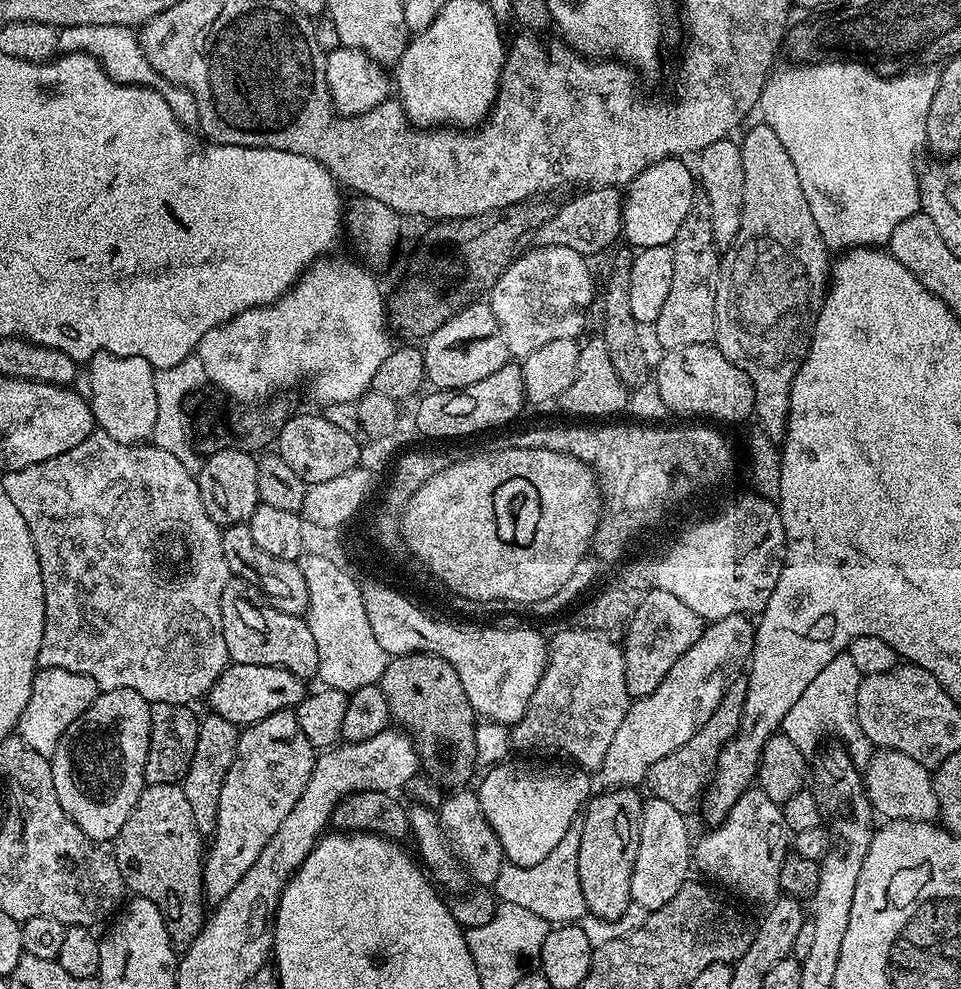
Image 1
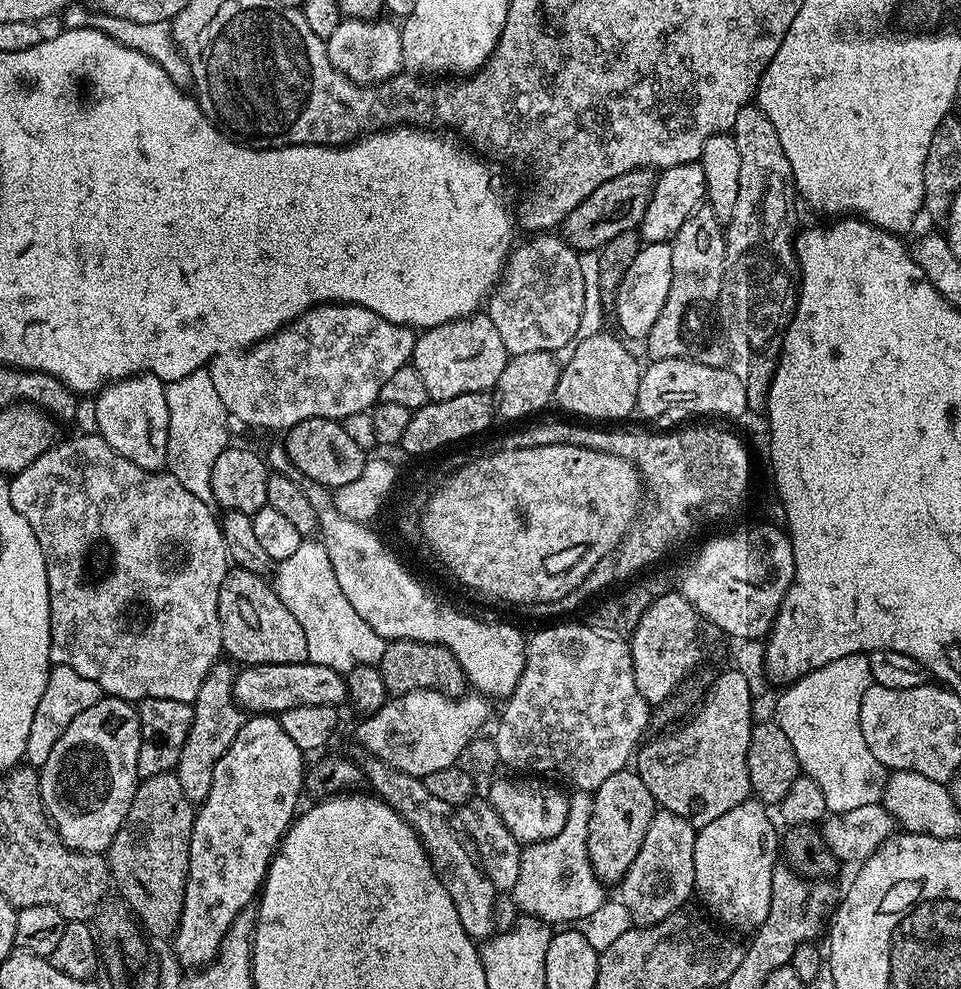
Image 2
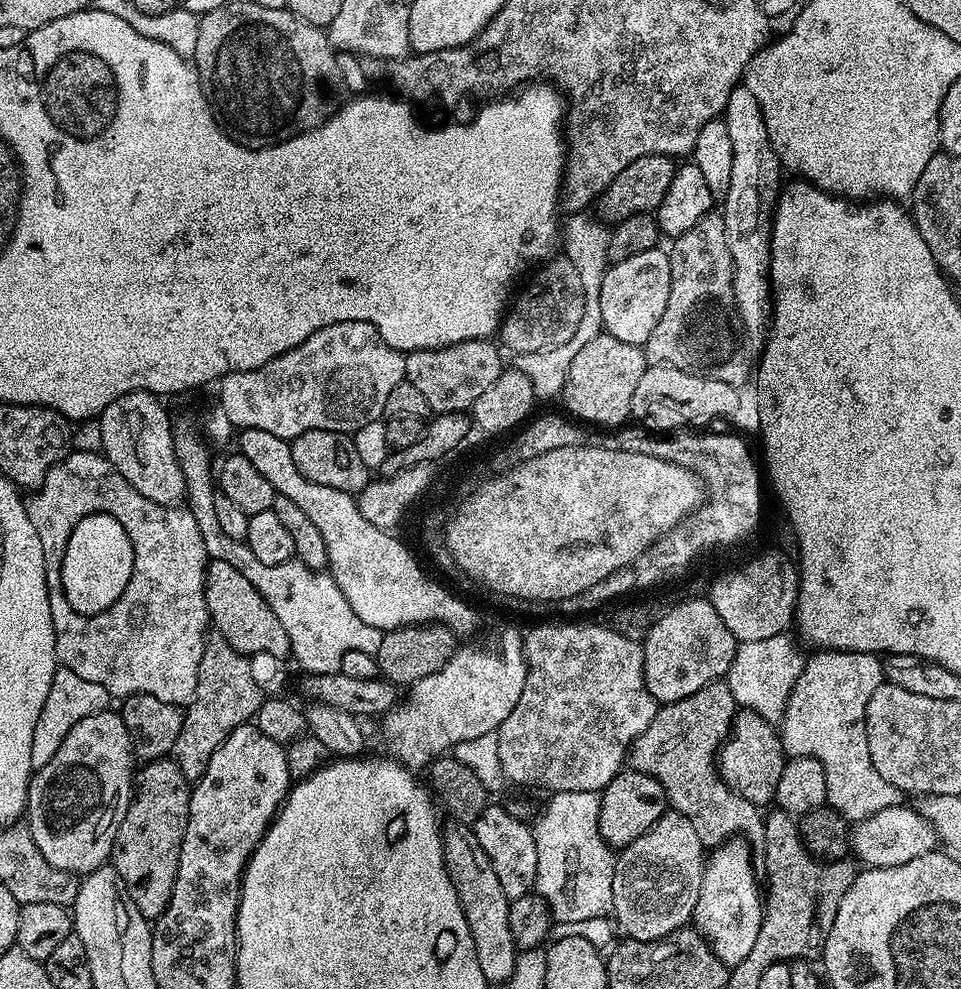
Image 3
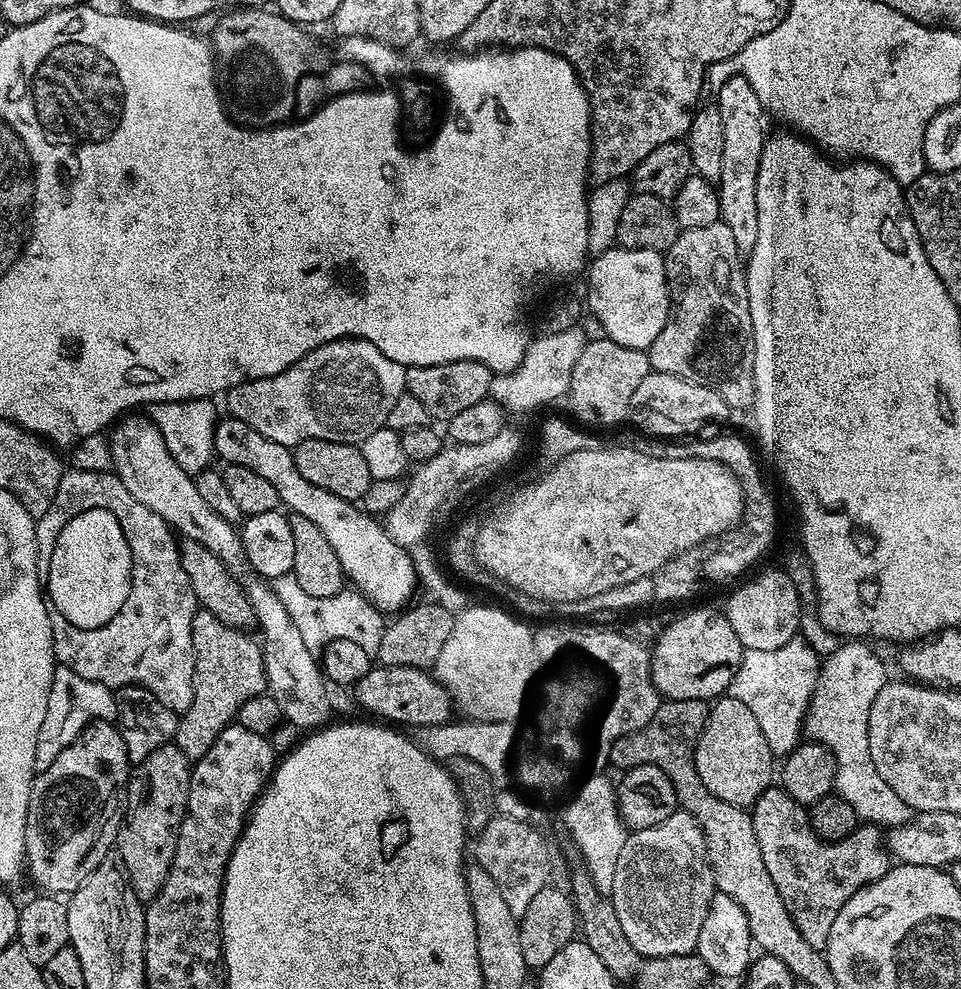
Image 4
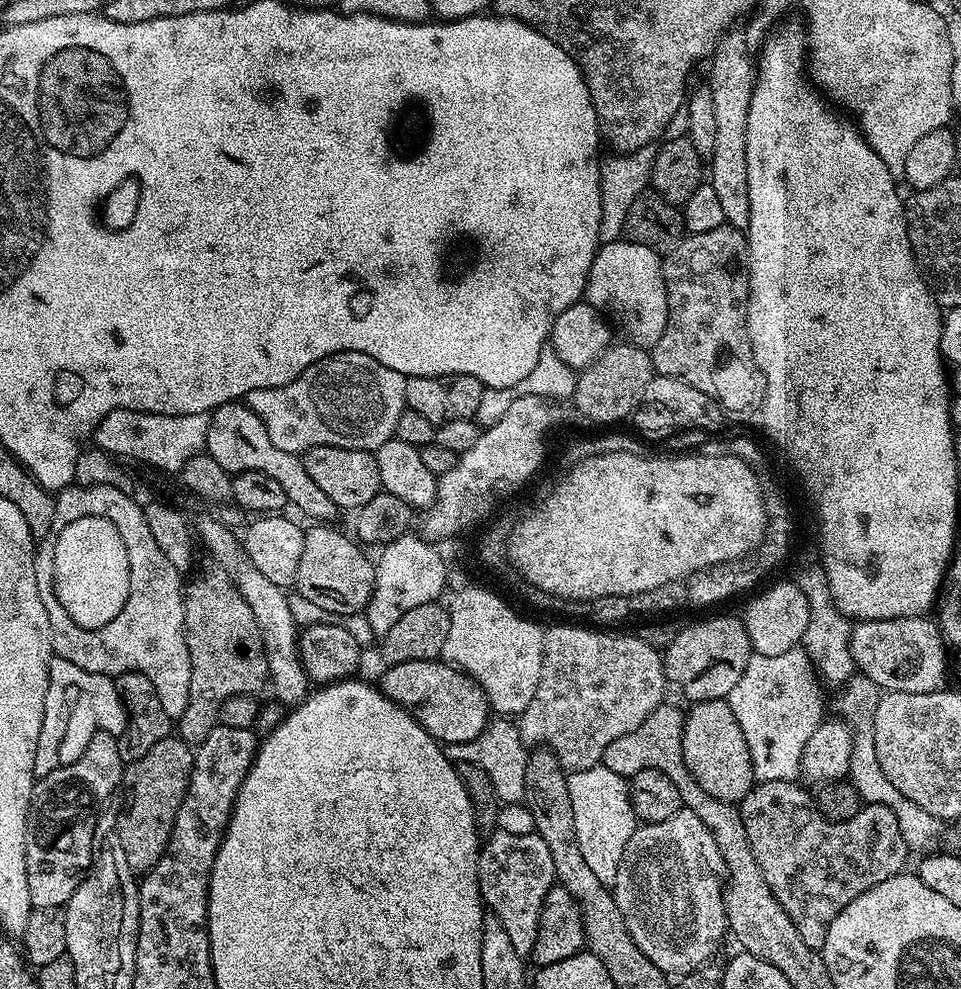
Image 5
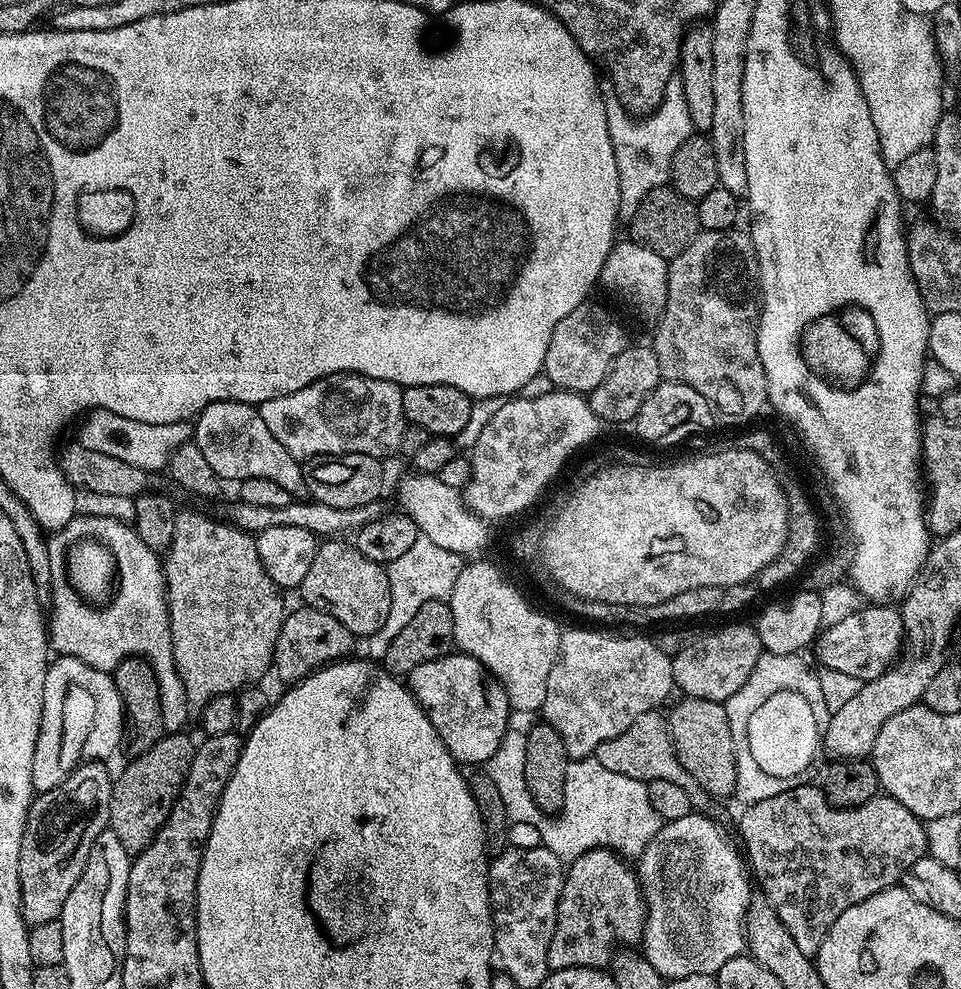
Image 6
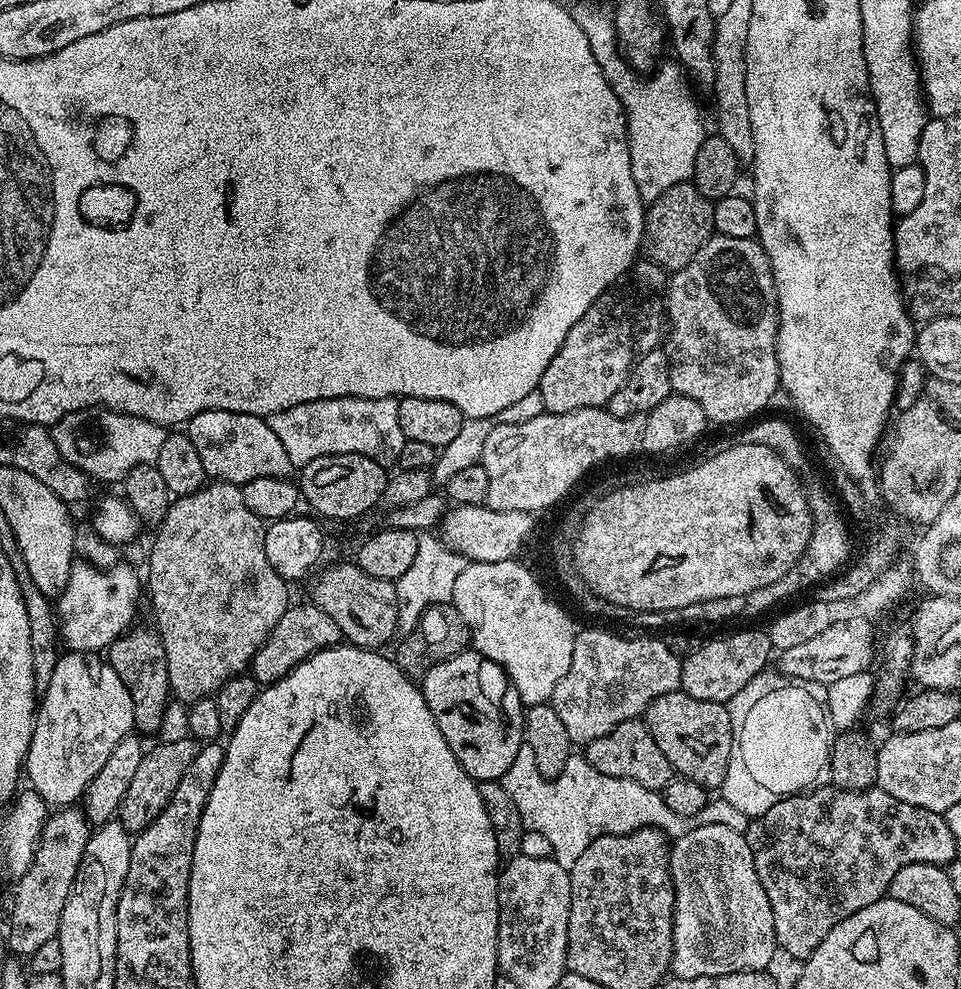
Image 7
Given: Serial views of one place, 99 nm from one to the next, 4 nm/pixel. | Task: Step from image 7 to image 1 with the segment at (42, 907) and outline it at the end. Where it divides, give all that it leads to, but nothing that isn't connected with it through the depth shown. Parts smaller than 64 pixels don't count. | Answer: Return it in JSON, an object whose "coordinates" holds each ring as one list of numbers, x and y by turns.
{"coordinates":[[129,688,101,691,91,706,68,727,66,734,62,734,54,754,50,757,54,794,58,794,62,810,66,810,66,814,76,823,78,830,82,830,82,834,86,834,92,840,115,841,126,818,130,818,130,810,134,810,140,792,146,787,144,767,150,746,149,703,146,698,142,698,142,694]]}

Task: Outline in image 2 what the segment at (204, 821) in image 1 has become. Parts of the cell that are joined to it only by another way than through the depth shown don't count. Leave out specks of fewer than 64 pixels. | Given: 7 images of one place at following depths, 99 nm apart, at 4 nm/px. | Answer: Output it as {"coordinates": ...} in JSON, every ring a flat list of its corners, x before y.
{"coordinates":[[217,662,206,674,206,682,202,682,202,690,198,690,192,704,194,722,190,726,190,734,186,734,186,746,182,746,182,758,178,758,176,777,182,782,182,791,190,798,193,806,199,806,206,794,210,794,210,786,214,782,214,766,218,766,218,758,230,750,230,742,238,738,238,730,242,730,246,713,234,698,234,682,237,669,231,663]]}

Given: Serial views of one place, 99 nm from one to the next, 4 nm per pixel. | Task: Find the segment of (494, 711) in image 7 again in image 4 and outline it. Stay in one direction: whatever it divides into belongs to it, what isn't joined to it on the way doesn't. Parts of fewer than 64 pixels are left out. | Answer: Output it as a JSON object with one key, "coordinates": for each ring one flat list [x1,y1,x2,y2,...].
{"coordinates":[[374,666,354,686,356,700,368,712,373,712,373,717,384,722,391,722,396,726,412,724,413,729,425,728,431,724,447,724,454,712,452,697,448,691,440,685,439,680,431,671,422,668,411,668,410,666]]}

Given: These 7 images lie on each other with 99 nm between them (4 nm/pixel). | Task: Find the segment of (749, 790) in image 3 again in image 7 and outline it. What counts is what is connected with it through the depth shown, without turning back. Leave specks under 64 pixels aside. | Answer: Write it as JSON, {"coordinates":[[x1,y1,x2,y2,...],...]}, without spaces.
{"coordinates":[[677,690,662,694,662,698,650,702,642,719,648,725,654,742,658,742,658,750,666,754,666,760,677,777,698,782,709,790,719,789,728,773,732,749,732,727,727,704,706,702]]}

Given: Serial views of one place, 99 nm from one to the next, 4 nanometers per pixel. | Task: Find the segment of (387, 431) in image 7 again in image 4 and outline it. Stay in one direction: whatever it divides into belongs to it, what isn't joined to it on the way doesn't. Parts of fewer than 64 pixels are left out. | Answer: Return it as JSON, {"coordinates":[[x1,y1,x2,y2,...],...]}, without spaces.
{"coordinates":[[354,336,345,340,326,342,314,350,310,350,298,362,294,362,282,374,270,378,247,380,238,386,228,389,227,415,233,420,246,422,262,438,270,438,282,446,293,449,297,444,310,438,322,438,330,442,359,445,374,430,385,427,390,418,390,409,394,402,406,390,406,369,404,365,394,362,394,358,386,358,374,342,366,342]]}

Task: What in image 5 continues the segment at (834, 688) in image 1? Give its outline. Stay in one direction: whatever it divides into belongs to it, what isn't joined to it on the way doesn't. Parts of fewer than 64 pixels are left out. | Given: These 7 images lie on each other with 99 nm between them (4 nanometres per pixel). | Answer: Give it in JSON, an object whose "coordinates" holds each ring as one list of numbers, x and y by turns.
{"coordinates":[[856,674,852,676,850,682,840,693,842,694,836,702,840,712,838,714,846,719,855,730,849,775,853,778,853,784,858,790,861,801,867,804,884,805,894,810,903,841,906,842,911,853,920,852,919,855,922,856,935,853,943,839,943,821,932,814,927,814,926,810,915,805,900,790,895,789,894,784,882,774,882,768,878,763,877,751,874,747,873,720,874,711,877,709,882,695,881,689,872,680]]}

